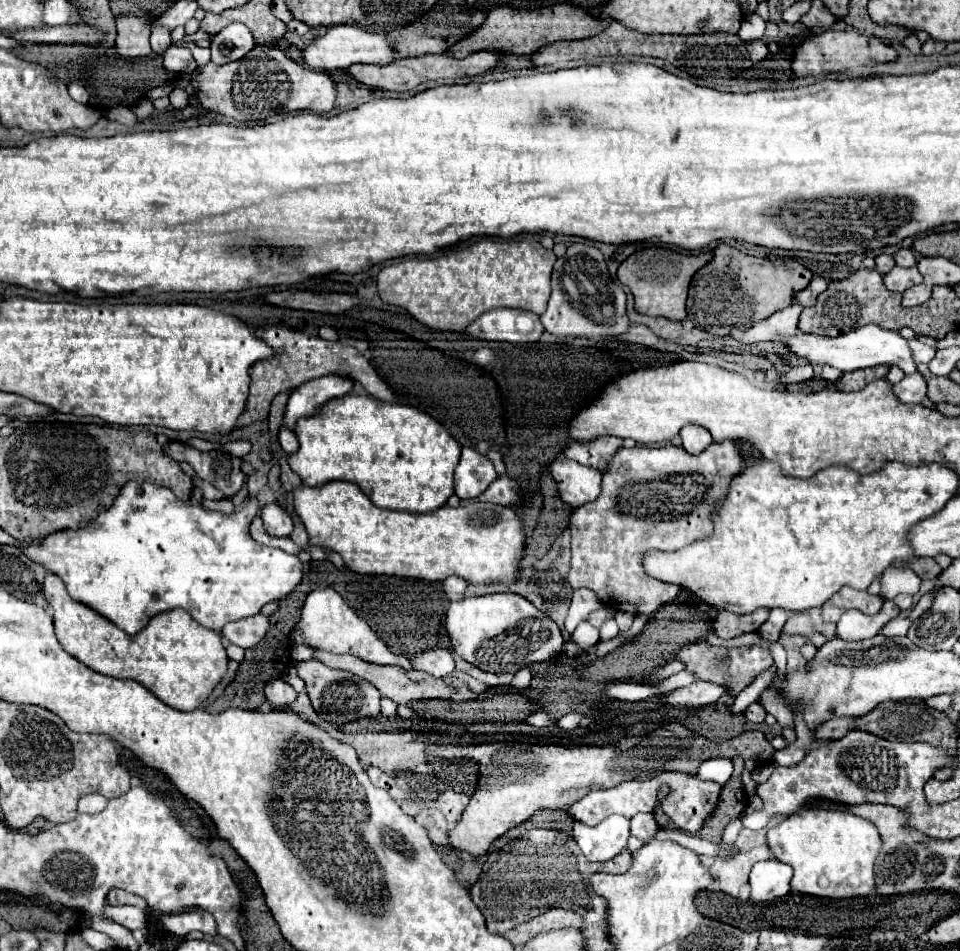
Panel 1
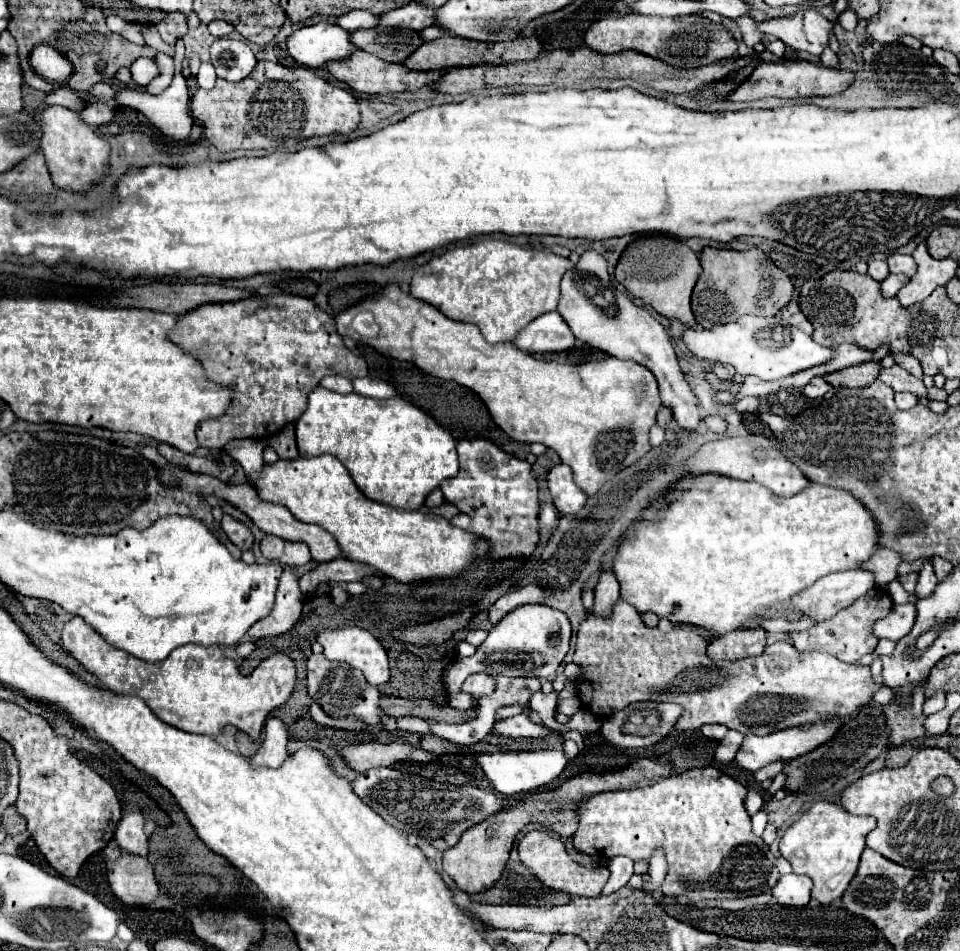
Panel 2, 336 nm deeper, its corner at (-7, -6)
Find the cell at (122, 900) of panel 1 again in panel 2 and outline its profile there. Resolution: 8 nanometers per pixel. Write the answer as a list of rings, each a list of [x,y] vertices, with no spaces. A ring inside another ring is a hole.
[[[122,852],[110,866],[108,882],[112,892],[128,906],[152,904],[160,898],[154,868],[142,856],[128,856],[128,852]]]

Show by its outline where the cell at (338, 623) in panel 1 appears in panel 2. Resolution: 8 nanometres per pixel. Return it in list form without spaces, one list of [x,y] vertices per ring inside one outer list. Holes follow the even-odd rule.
[[[336,628],[324,630],[316,638],[328,660],[346,662],[362,670],[372,686],[380,686],[390,678],[388,656],[380,642],[364,628]]]

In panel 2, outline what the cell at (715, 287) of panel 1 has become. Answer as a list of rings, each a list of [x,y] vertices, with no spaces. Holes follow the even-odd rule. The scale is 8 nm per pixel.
[[[704,248],[700,254],[700,262],[702,274],[692,292],[692,312],[702,328],[736,322],[742,314],[748,312],[772,318],[782,306],[786,306],[792,300],[794,294],[792,280],[758,248],[746,252]]]

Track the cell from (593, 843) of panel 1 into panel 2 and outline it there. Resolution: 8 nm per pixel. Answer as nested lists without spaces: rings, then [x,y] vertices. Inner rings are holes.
[[[612,856],[606,862],[606,868],[610,870],[610,880],[604,886],[602,894],[610,894],[610,892],[616,892],[618,888],[626,886],[628,880],[632,878],[632,874],[634,874],[634,868],[632,866],[634,866],[632,858],[628,858],[628,856]]]

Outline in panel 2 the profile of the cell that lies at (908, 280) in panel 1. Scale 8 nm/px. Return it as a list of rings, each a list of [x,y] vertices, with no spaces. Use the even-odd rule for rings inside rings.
[[[890,274],[884,282],[882,282],[882,296],[884,298],[894,298],[898,294],[898,290],[908,284],[910,278],[904,274]]]

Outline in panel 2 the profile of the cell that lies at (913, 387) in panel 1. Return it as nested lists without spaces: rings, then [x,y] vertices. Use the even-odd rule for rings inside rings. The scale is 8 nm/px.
[[[904,392],[902,394],[896,394],[896,406],[900,410],[908,410],[908,408],[912,408],[916,404],[920,404],[920,402],[918,402],[918,398],[914,394],[904,394]]]

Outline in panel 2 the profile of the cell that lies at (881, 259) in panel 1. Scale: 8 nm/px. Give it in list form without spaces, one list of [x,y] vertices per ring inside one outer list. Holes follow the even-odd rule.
[[[870,260],[870,262],[868,262],[868,274],[870,274],[874,280],[882,282],[882,280],[888,278],[890,270],[888,270],[888,264],[882,262],[882,260]]]

